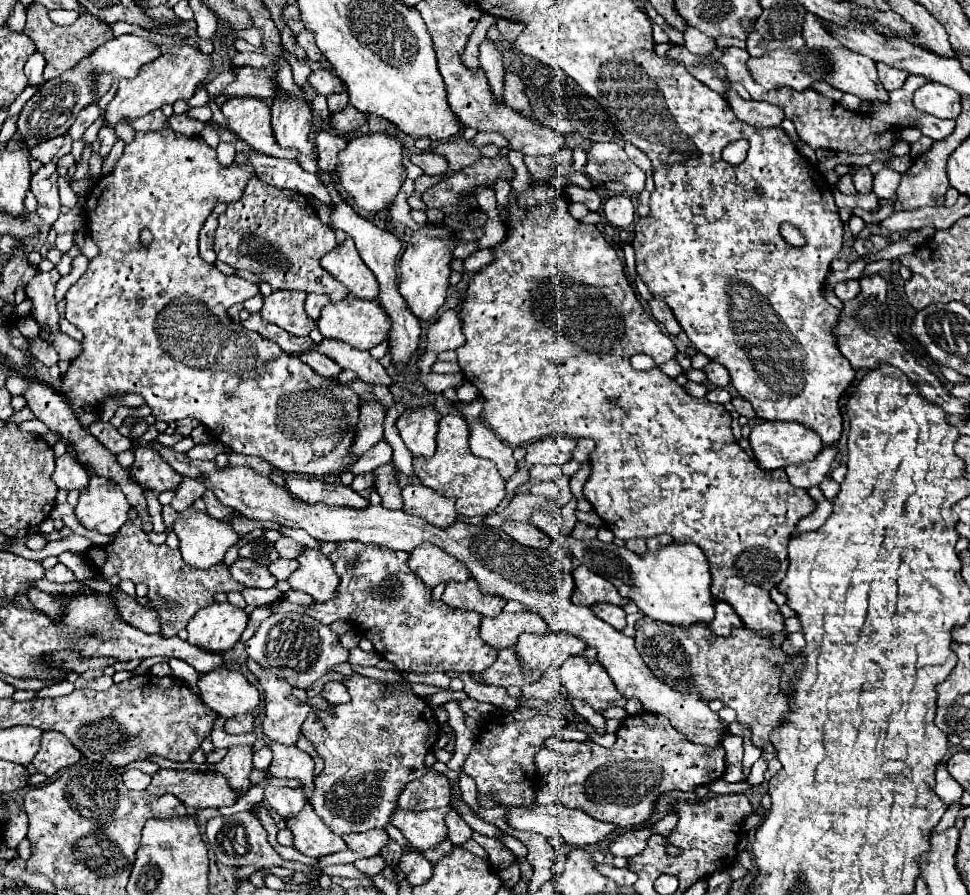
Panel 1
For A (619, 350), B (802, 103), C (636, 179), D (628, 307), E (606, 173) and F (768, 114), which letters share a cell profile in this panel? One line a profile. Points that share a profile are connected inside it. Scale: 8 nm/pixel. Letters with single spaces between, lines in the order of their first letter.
A D
B
C E
F

